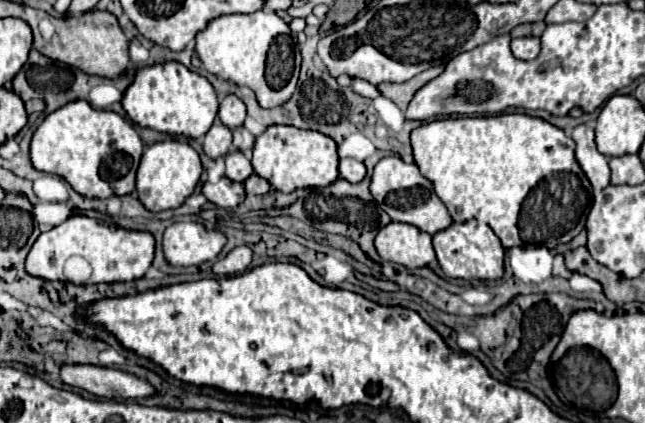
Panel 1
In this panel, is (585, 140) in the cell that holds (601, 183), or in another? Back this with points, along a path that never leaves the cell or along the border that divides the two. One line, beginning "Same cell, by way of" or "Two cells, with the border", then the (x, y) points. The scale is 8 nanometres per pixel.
Same cell, by way of (593, 161)

